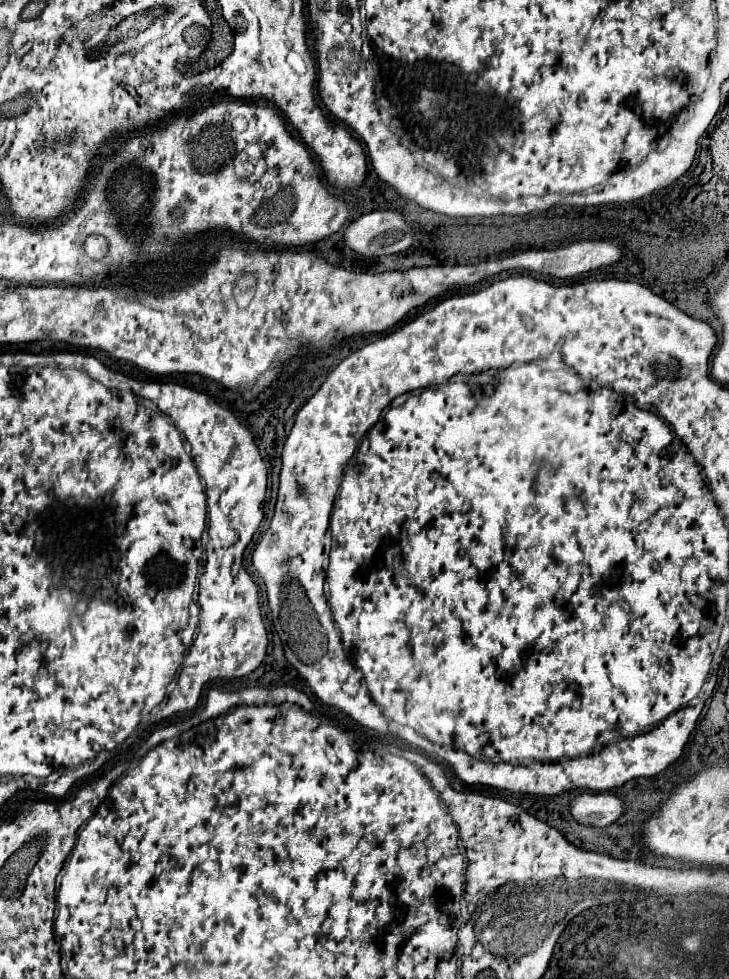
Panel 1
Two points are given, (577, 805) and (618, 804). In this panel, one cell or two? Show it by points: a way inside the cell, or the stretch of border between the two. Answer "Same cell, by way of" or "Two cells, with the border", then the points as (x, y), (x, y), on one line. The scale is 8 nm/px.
Same cell, by way of (598, 807)

